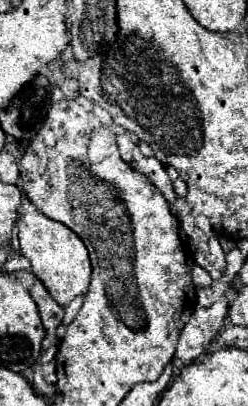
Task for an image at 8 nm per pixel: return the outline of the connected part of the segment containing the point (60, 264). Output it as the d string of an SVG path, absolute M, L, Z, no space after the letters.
M29 212L17 218L17 236L19 236L19 250L29 262L31 272L45 284L49 294L61 306L67 306L75 296L87 292L91 274L89 258L85 244L71 228L43 216L41 212Z

